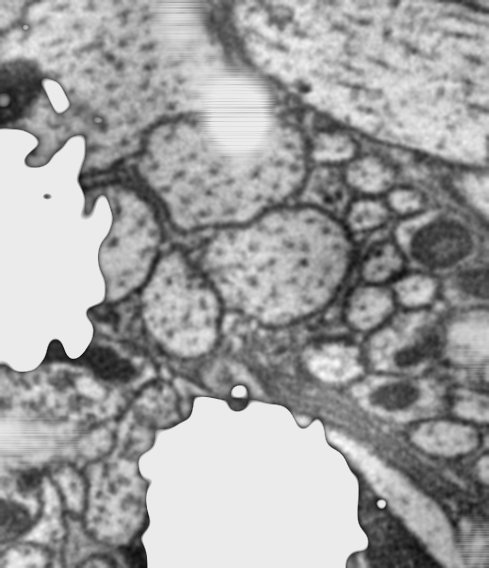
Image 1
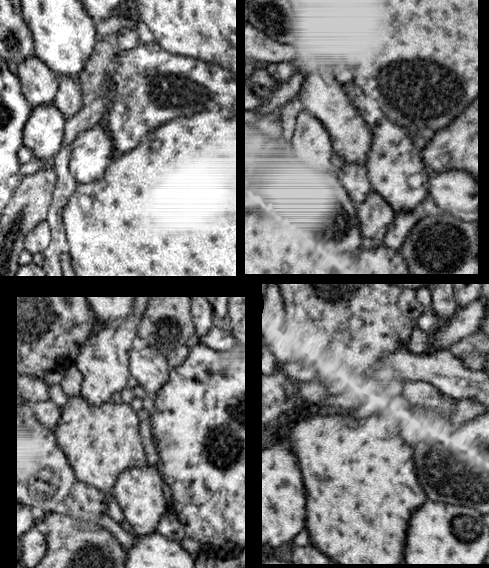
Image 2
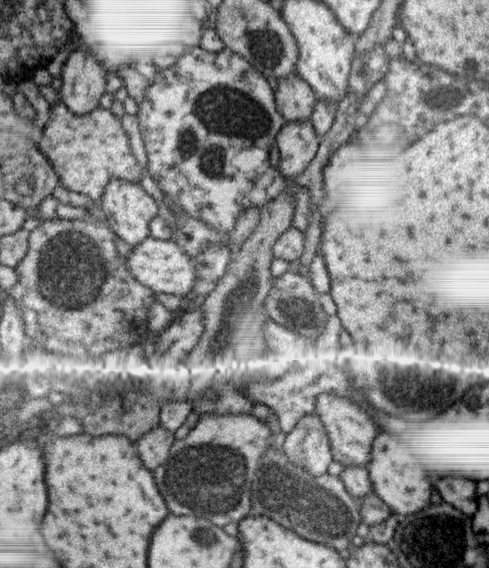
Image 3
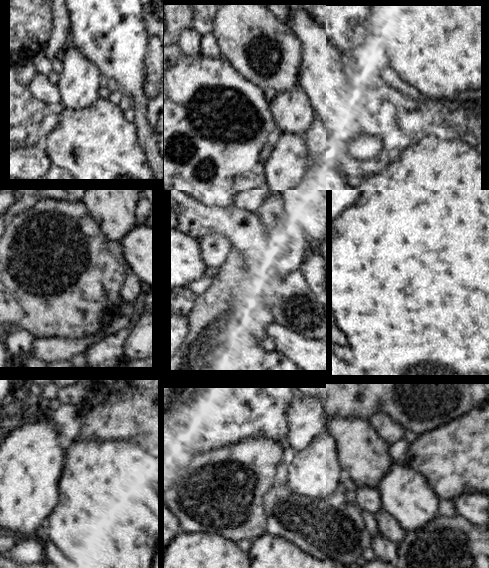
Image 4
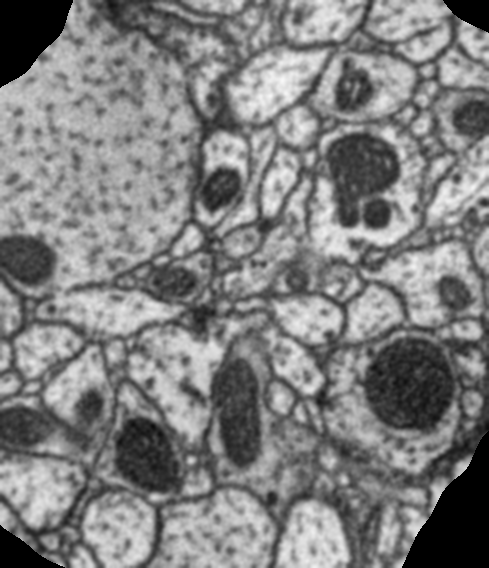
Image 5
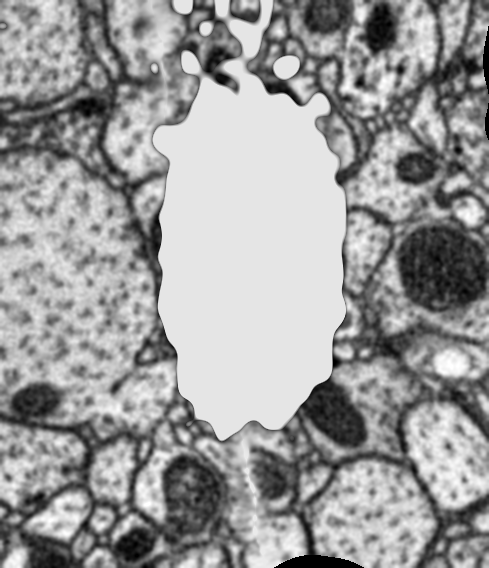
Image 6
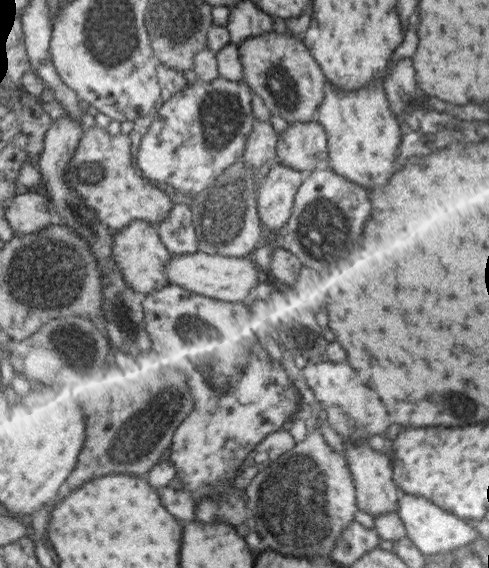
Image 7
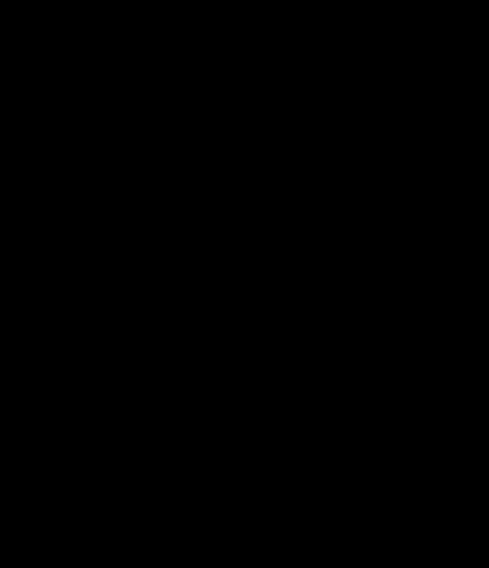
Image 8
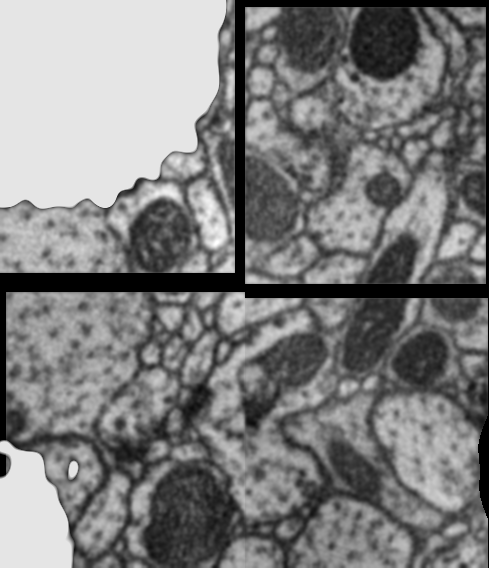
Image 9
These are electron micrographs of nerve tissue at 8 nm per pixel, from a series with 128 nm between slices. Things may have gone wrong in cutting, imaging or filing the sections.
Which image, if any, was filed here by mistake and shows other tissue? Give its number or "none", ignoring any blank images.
1

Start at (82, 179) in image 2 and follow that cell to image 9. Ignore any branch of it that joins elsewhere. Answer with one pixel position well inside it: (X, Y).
(154, 221)

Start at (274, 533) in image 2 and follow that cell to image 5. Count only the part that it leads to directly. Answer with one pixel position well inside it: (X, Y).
(313, 560)

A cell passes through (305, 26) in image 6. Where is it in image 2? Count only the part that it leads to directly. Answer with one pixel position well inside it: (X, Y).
(168, 320)

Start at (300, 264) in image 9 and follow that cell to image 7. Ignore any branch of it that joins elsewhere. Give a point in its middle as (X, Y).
(177, 232)

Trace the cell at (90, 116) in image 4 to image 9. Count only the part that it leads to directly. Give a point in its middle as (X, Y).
(373, 180)

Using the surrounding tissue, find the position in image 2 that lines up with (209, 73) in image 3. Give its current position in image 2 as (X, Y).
(223, 374)

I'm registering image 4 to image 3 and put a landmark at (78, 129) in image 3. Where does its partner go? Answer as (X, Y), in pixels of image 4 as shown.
(81, 113)

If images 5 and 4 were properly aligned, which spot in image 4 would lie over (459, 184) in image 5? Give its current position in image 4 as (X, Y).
(138, 63)

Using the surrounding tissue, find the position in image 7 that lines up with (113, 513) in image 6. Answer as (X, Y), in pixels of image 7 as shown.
(369, 511)

